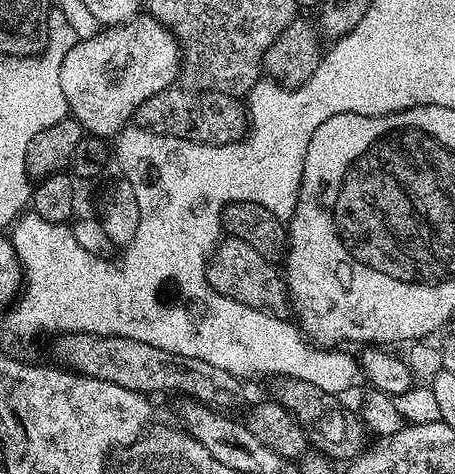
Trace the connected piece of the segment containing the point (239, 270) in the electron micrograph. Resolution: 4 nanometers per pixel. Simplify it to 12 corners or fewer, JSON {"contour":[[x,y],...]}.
{"contour":[[220,239],[213,290],[280,318],[292,311],[280,269],[249,242]]}

